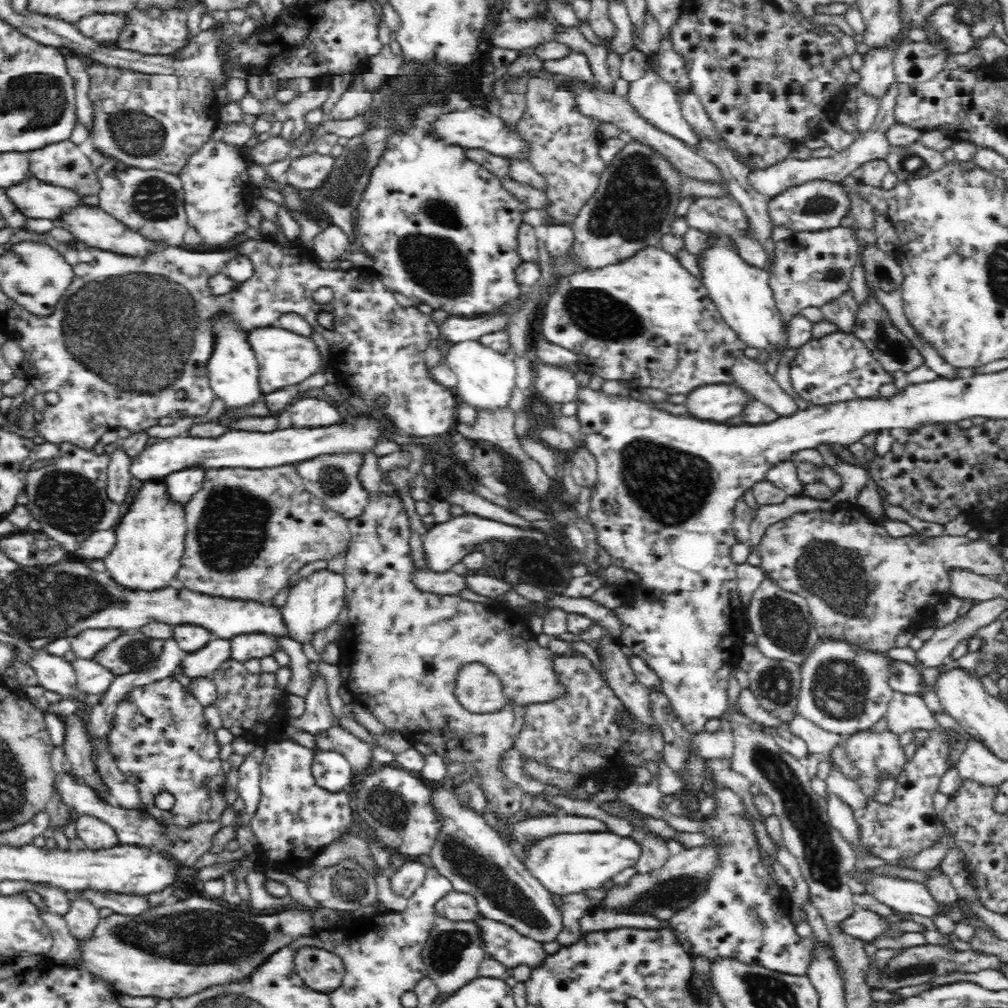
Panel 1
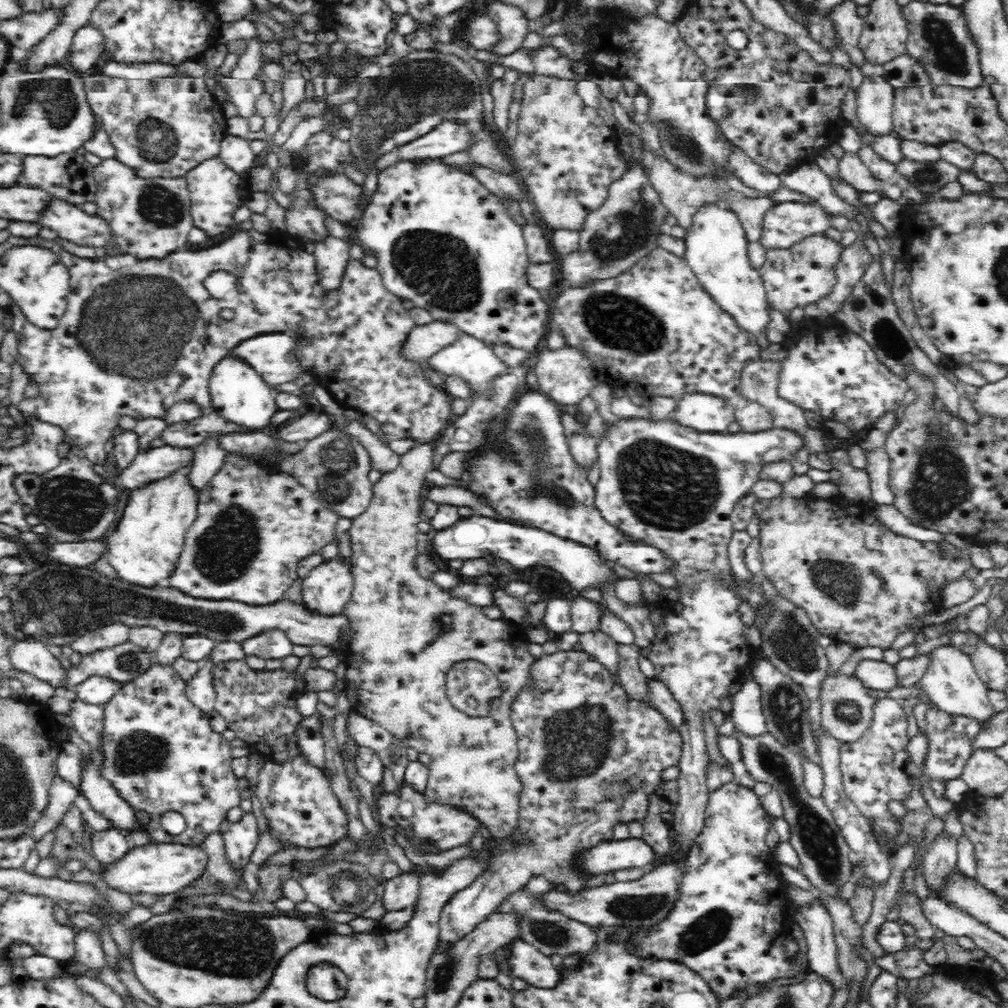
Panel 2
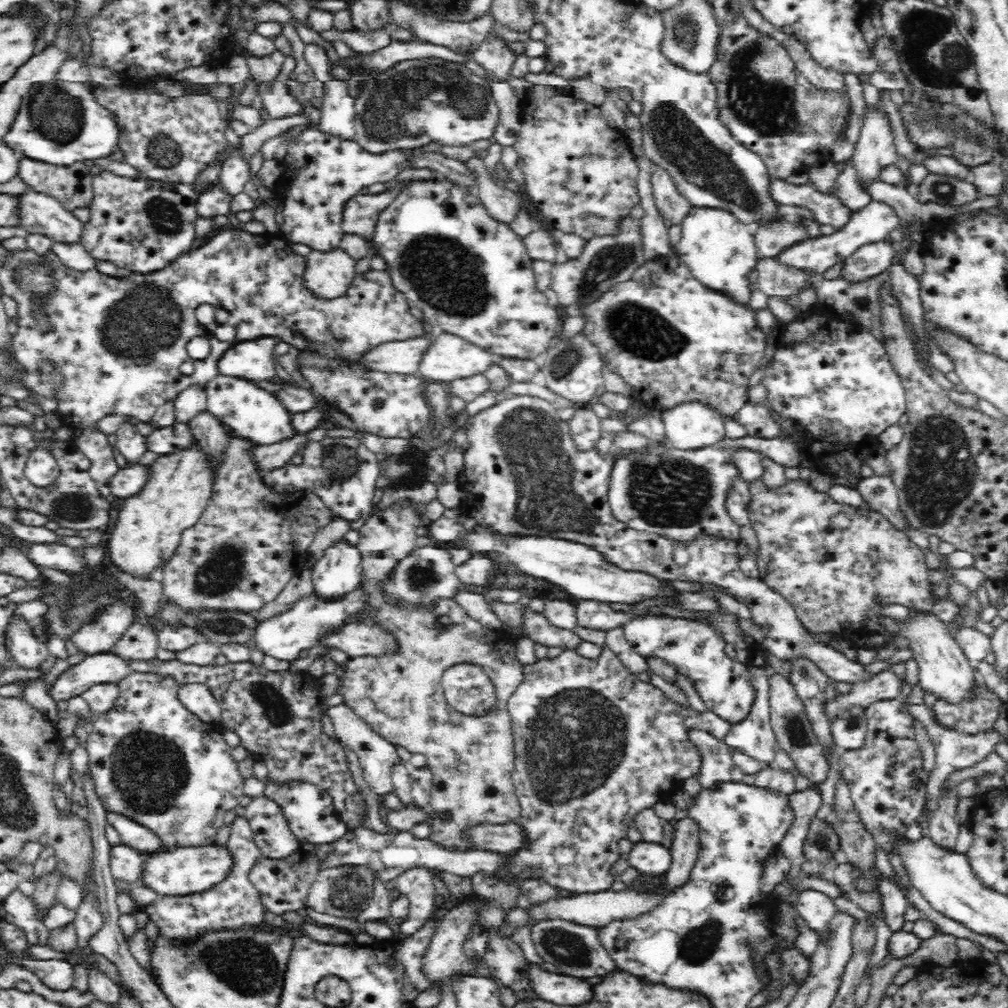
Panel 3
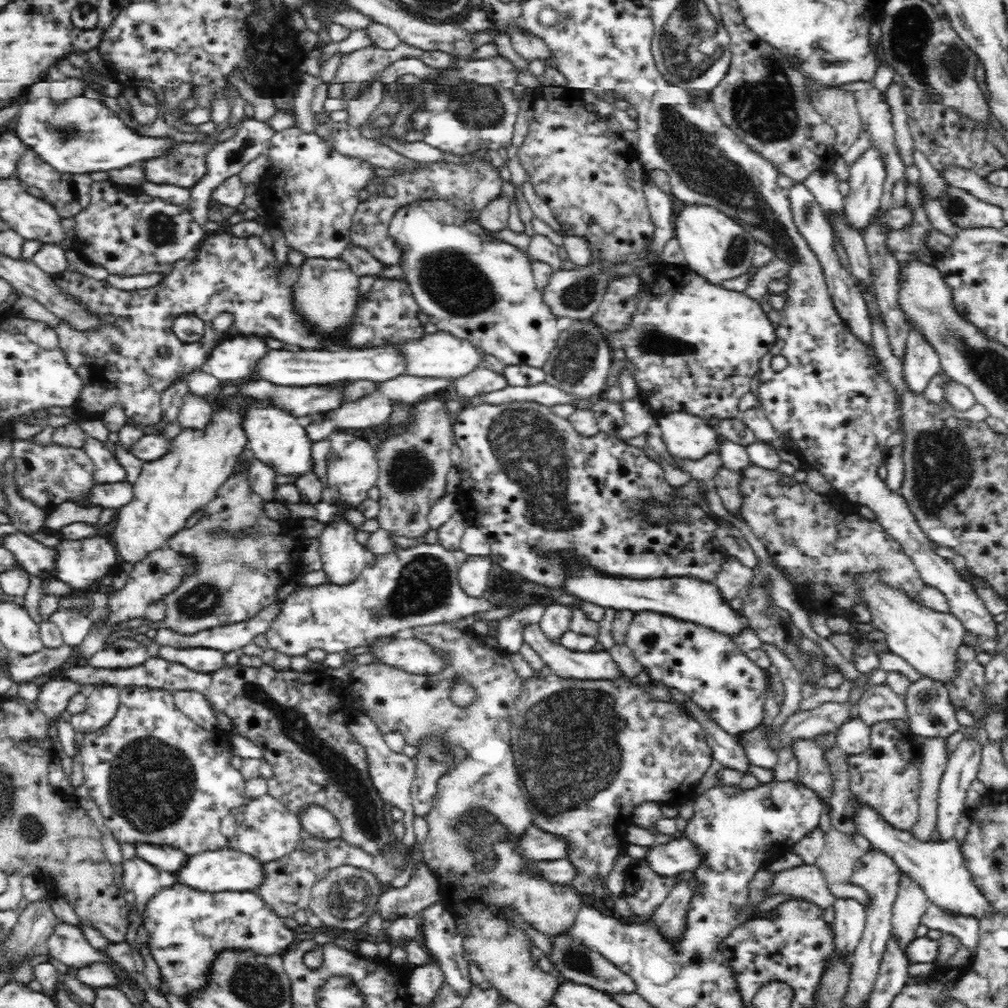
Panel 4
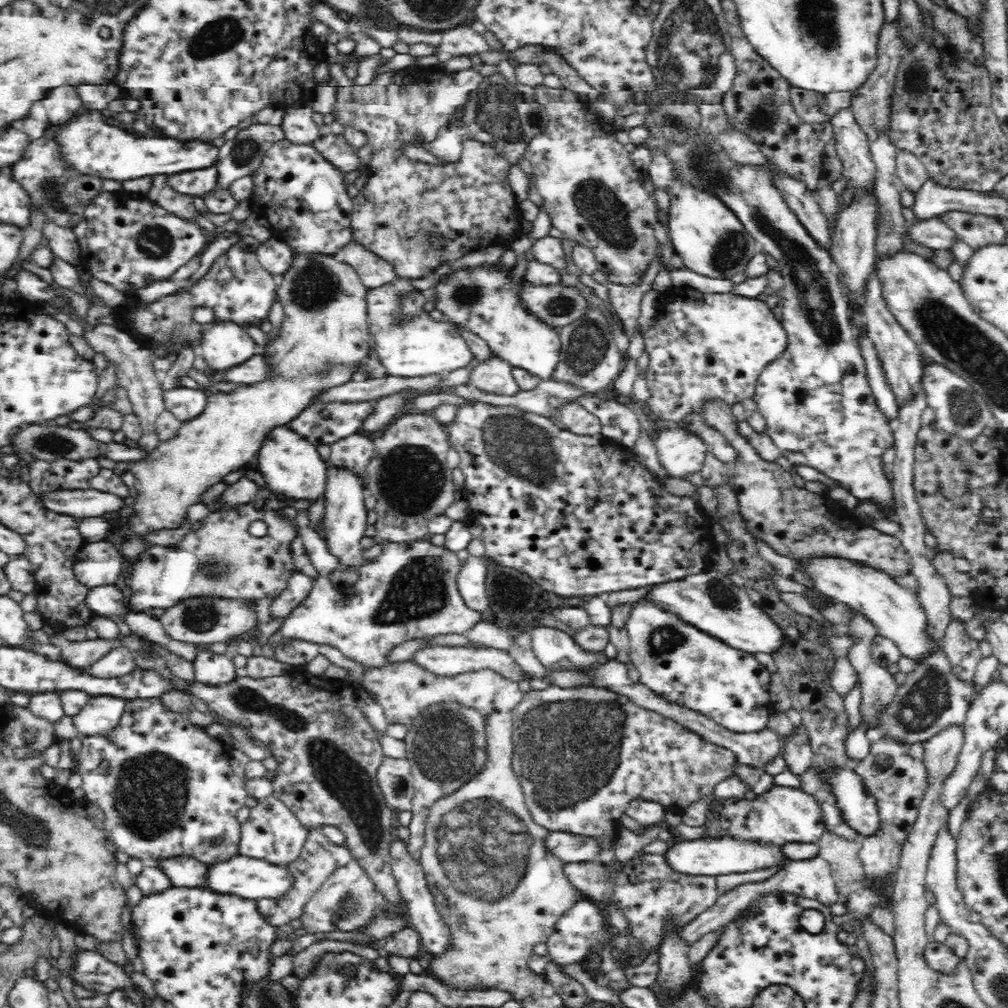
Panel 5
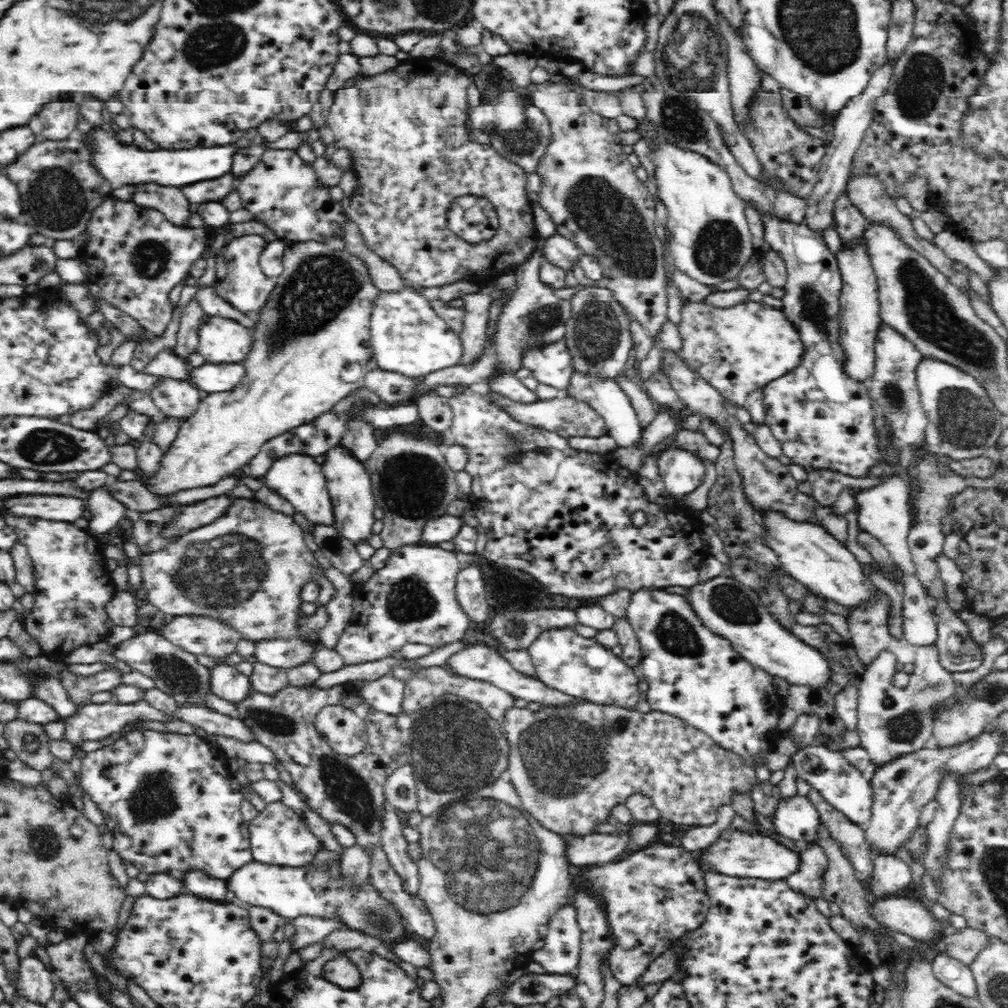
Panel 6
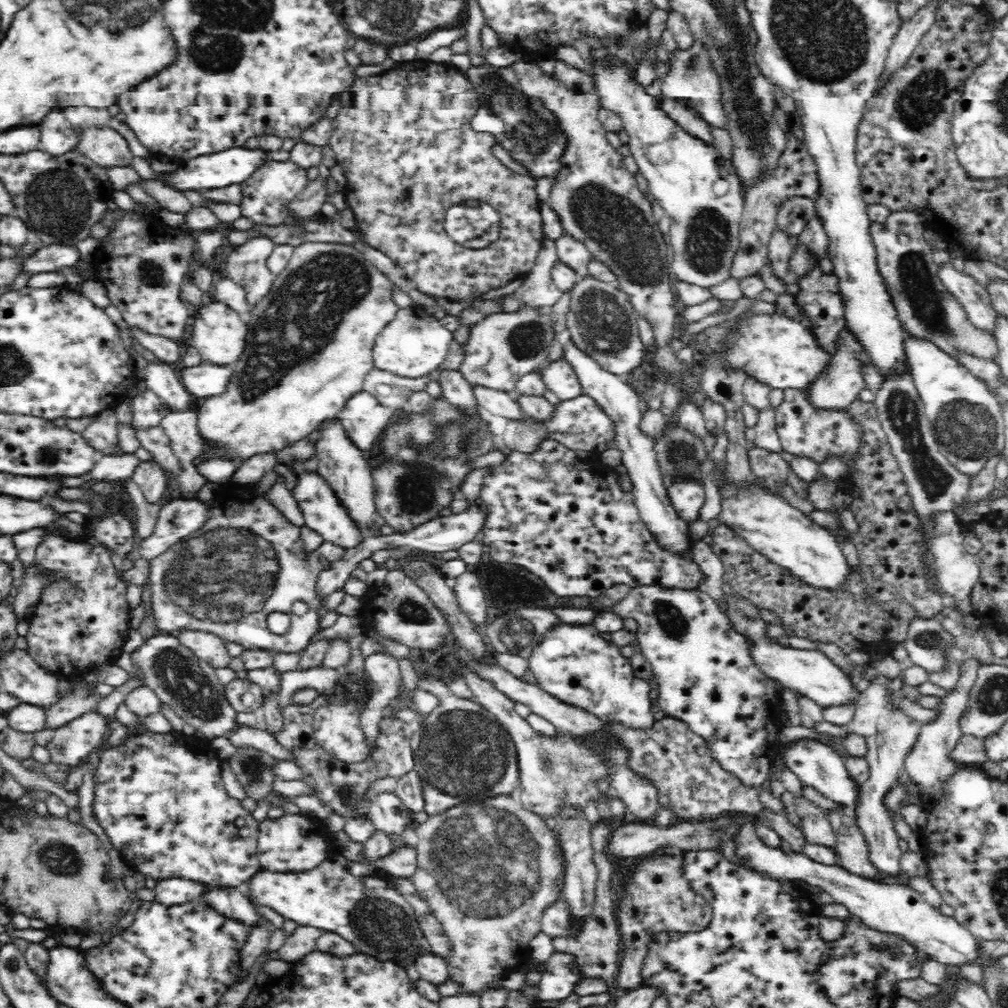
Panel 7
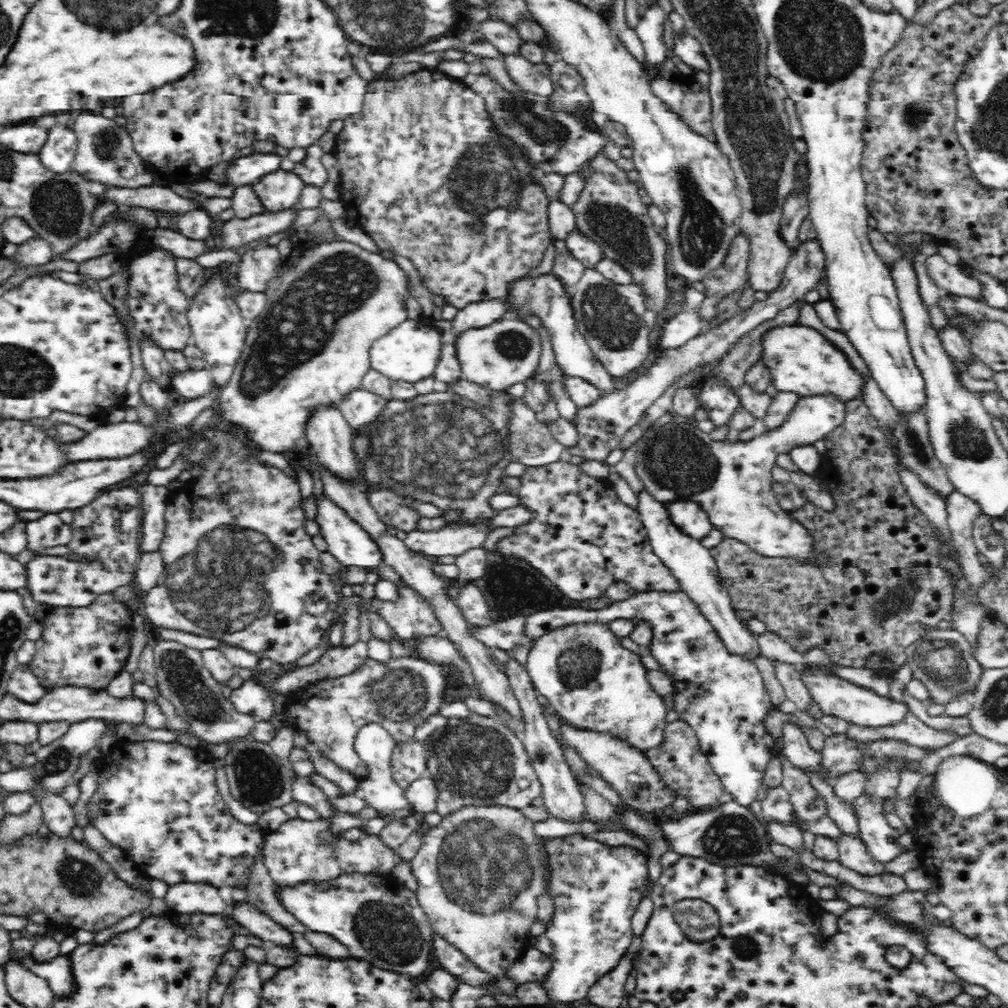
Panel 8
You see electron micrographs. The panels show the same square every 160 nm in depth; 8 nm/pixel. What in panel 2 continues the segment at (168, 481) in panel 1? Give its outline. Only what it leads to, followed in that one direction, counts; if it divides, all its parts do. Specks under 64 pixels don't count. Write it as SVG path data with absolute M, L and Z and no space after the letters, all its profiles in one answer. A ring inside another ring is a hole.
M210 436L209 439L194 447L195 460L193 466L187 471L188 483L196 492L203 490L210 483L227 459L228 451L219 446L218 437Z

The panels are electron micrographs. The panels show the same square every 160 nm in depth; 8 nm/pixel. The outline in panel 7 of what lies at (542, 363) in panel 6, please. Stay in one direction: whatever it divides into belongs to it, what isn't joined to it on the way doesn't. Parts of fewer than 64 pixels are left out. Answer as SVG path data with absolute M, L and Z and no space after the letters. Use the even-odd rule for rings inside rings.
M566 357L546 363L538 370L545 388L554 392L560 400L582 395L576 373Z

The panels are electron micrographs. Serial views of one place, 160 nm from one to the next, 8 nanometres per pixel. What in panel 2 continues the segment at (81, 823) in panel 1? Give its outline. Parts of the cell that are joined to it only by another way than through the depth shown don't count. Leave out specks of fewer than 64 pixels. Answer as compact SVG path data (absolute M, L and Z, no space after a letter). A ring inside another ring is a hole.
M114 826L106 830L92 829L89 832L89 847L91 855L101 863L120 858L130 848L126 834Z

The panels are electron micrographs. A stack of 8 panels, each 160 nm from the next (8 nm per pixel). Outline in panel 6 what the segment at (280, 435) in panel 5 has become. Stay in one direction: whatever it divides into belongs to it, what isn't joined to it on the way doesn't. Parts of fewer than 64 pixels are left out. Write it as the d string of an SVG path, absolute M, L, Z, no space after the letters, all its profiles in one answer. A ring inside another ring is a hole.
M304 453L282 455L271 463L262 480L274 494L290 502L296 512L304 515L309 521L332 526L333 513L326 478L322 465L318 464L312 455Z

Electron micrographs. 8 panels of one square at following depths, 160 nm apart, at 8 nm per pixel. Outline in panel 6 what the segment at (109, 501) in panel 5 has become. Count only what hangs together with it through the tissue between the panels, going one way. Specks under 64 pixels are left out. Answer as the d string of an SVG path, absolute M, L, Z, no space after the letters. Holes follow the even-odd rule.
M64 494L14 496L6 500L6 506L16 514L70 523L82 518L89 511L87 500Z

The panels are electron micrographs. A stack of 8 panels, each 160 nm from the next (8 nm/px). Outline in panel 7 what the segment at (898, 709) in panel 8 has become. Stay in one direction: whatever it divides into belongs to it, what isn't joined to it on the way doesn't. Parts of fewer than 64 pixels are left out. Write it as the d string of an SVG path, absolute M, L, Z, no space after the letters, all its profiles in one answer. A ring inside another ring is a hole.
M724 591L720 600L720 612L726 617L731 629L745 638L748 650L754 664L767 677L778 680L782 686L789 688L802 697L817 702L822 708L839 705L840 703L854 703L860 690L853 688L850 679L836 666L825 652L820 649L796 648L786 646L776 638L768 636L768 623L762 620L760 608L748 598L734 592Z

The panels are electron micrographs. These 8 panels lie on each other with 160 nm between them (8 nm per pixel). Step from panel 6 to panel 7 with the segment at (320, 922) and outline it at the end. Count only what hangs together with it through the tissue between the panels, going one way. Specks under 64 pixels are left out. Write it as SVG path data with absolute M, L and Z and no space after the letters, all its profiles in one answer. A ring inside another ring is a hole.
M298 925L292 936L289 936L285 944L278 950L280 960L292 964L302 960L306 954L315 952L322 931L324 930L312 928L310 925Z

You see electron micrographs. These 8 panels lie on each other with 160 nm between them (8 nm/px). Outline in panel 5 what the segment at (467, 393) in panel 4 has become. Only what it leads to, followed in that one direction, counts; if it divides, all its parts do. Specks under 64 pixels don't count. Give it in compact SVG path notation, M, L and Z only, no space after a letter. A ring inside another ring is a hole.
M492 354L490 360L477 363L470 371L465 385L472 390L512 396L519 391L510 364Z

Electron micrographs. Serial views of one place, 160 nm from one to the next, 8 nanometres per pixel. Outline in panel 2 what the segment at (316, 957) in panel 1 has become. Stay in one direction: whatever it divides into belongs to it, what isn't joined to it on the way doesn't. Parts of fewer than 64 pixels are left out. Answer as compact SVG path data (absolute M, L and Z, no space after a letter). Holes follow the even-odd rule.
M320 962L306 972L306 987L313 997L333 1001L347 990L347 975L333 963Z

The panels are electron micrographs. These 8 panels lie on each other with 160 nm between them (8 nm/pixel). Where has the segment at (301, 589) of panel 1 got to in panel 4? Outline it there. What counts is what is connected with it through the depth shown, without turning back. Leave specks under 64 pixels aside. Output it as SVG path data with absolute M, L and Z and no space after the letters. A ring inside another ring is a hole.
M344 518L326 524L319 537L322 572L328 583L346 586L366 568L369 555L355 538L356 529Z

